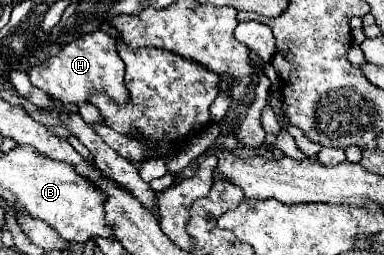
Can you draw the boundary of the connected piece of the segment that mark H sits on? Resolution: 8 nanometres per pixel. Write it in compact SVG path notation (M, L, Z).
M104 31L80 35L72 43L64 45L58 55L52 55L42 65L28 69L32 85L40 87L62 103L88 101L88 97L94 93L106 93L116 103L126 103L128 91L124 89L124 74L125 64L116 53L116 41Z

